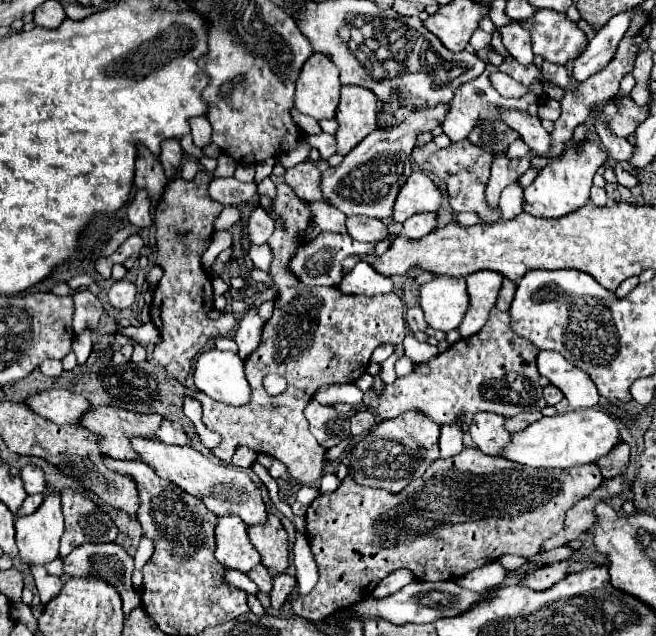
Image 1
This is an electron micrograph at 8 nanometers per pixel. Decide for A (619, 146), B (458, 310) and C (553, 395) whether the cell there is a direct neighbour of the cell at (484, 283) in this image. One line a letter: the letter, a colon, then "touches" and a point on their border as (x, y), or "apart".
A: apart
B: touches (469, 302)
C: apart

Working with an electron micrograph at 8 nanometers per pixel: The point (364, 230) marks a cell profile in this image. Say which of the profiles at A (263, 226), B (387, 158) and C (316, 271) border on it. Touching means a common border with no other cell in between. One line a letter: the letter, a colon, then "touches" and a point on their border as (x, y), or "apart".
A: apart
B: touches (365, 216)
C: touches (358, 240)

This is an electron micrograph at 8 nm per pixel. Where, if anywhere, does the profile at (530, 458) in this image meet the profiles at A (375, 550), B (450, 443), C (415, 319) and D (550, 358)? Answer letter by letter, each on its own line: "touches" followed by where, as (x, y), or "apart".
A: touches (544, 467)
B: apart
C: apart
D: touches (581, 408)

